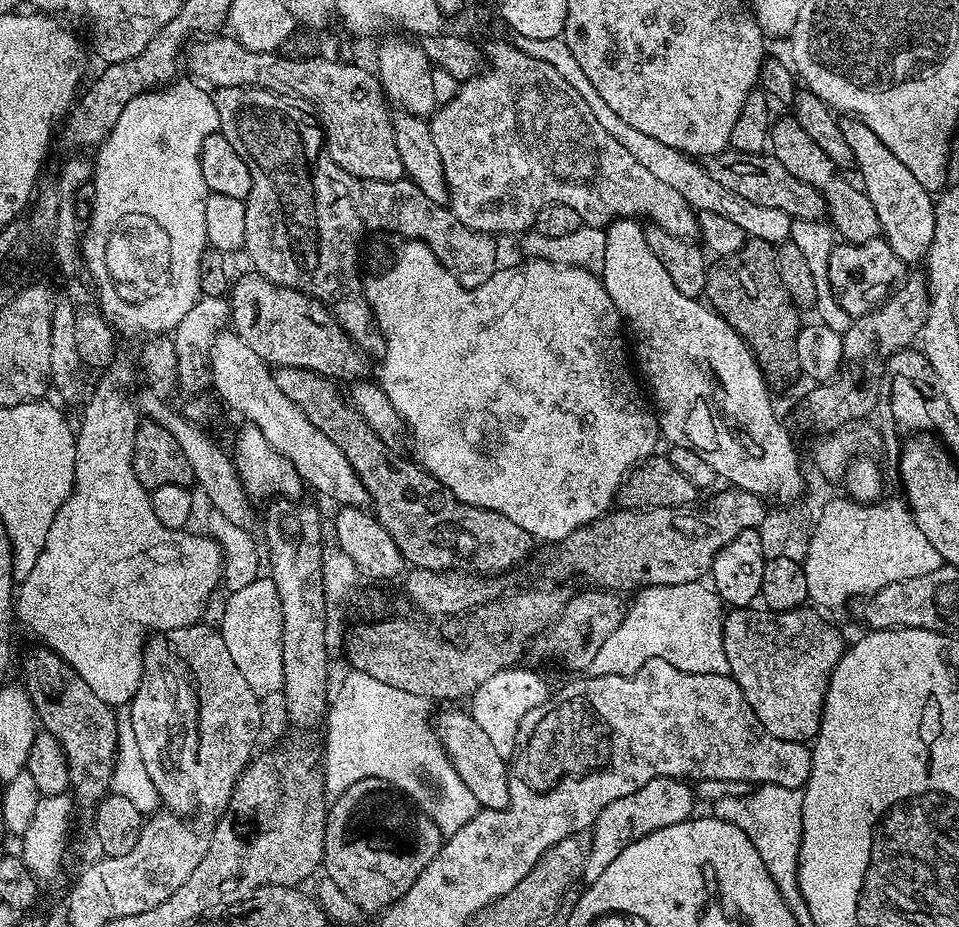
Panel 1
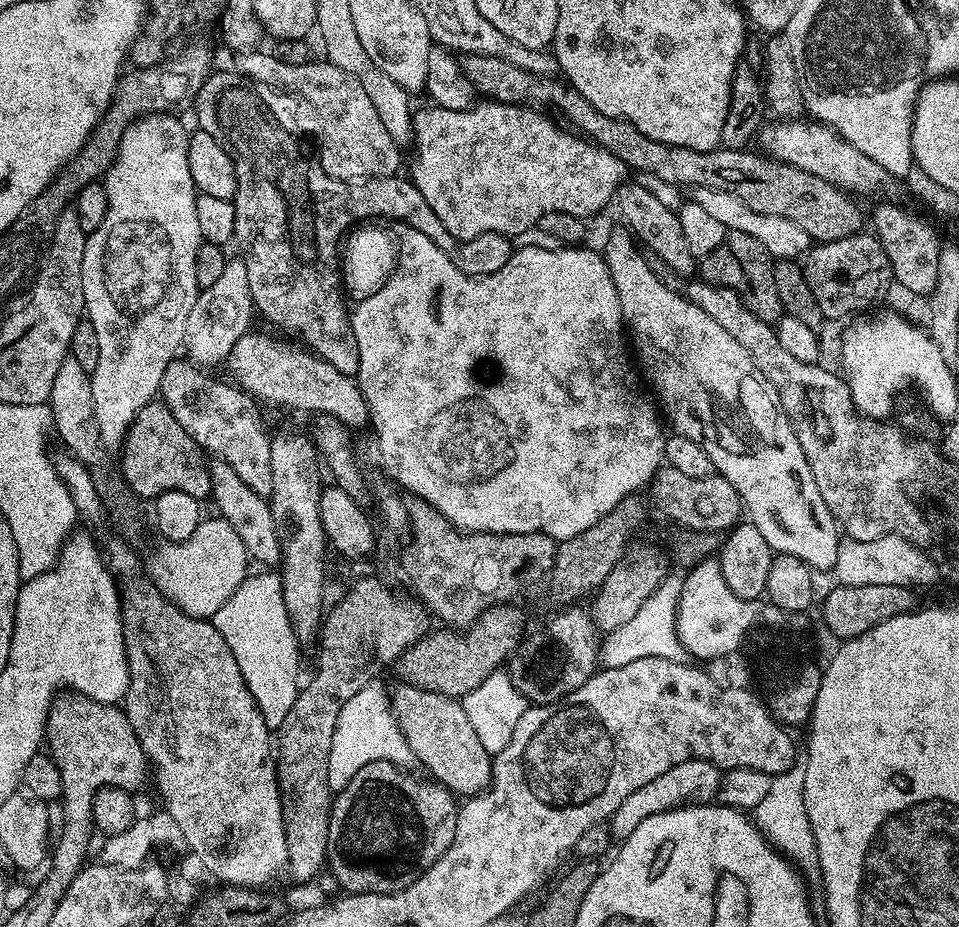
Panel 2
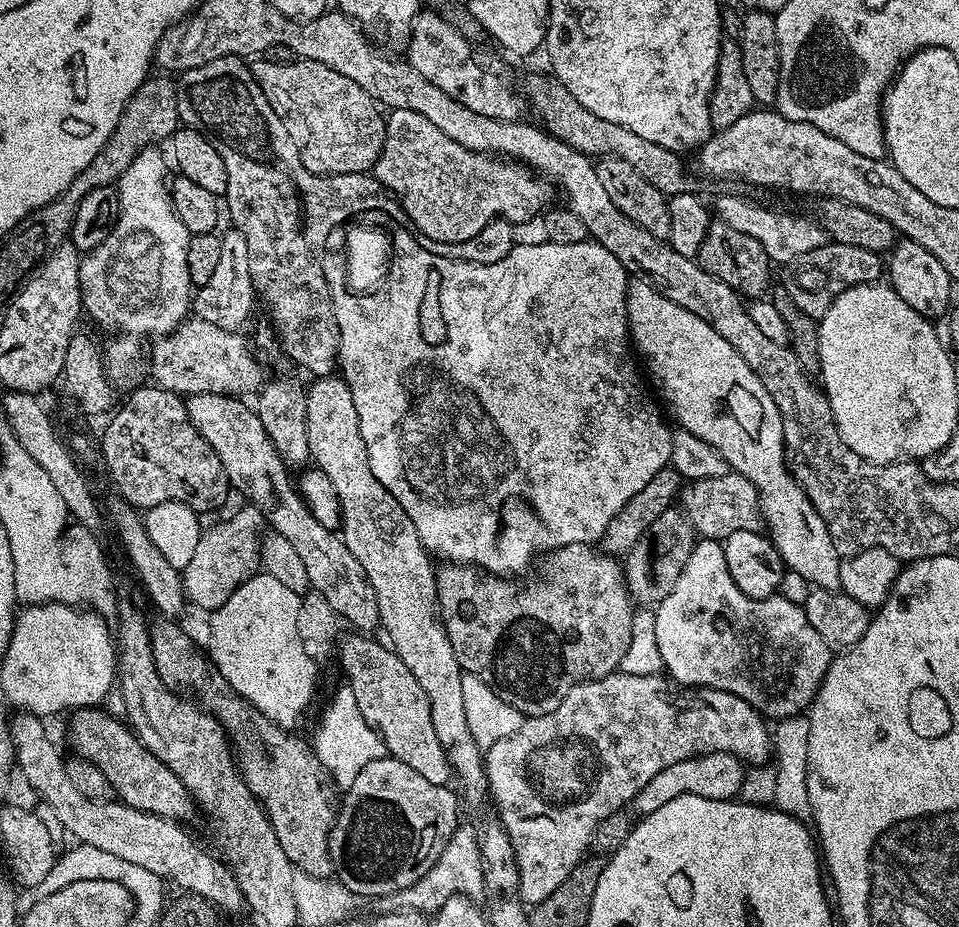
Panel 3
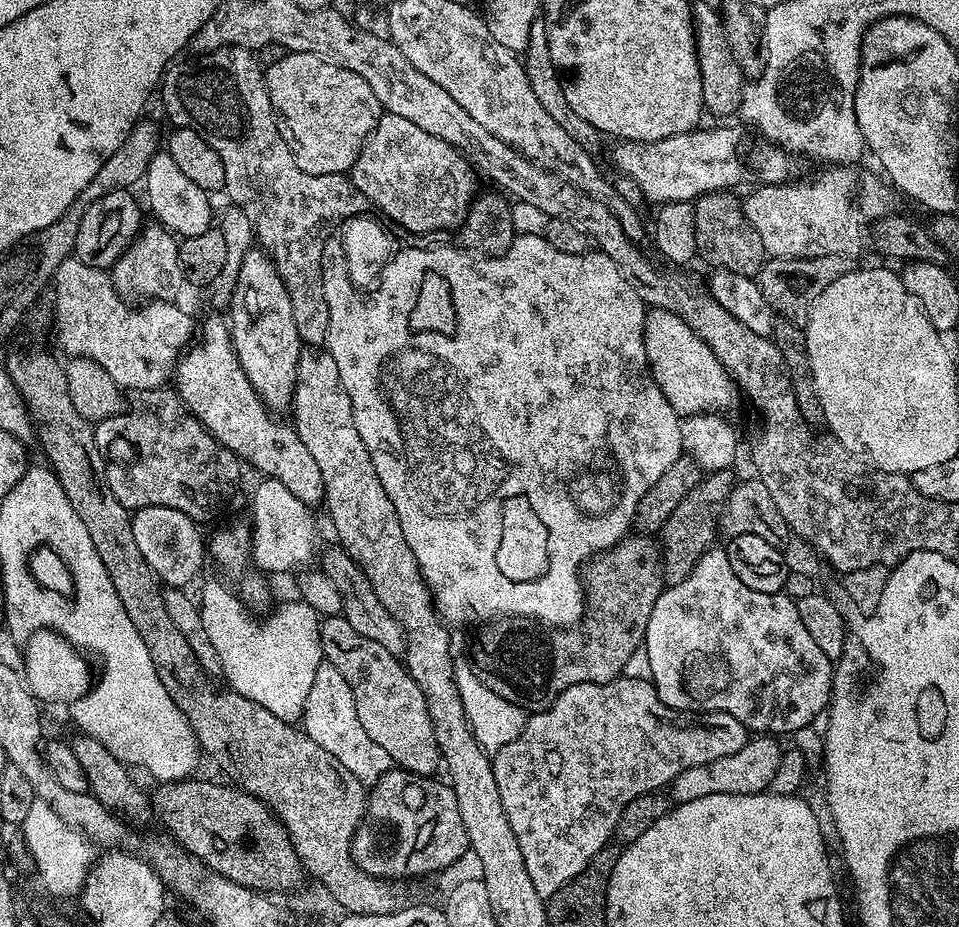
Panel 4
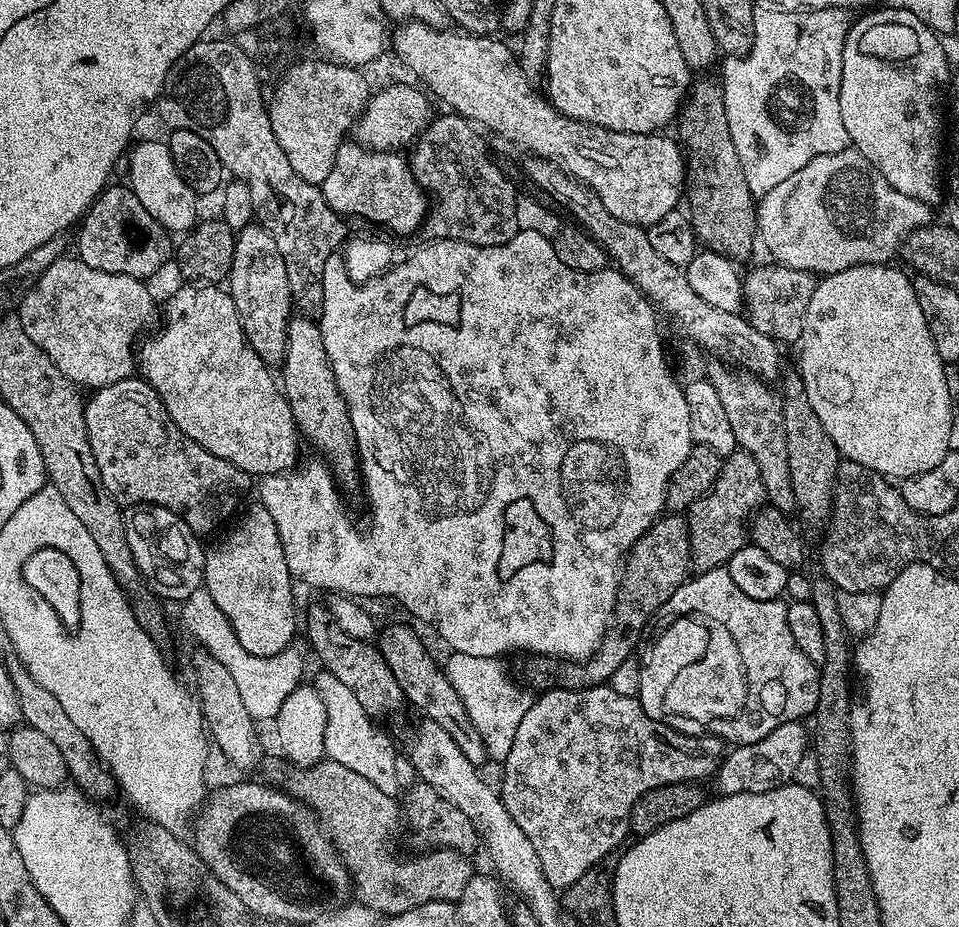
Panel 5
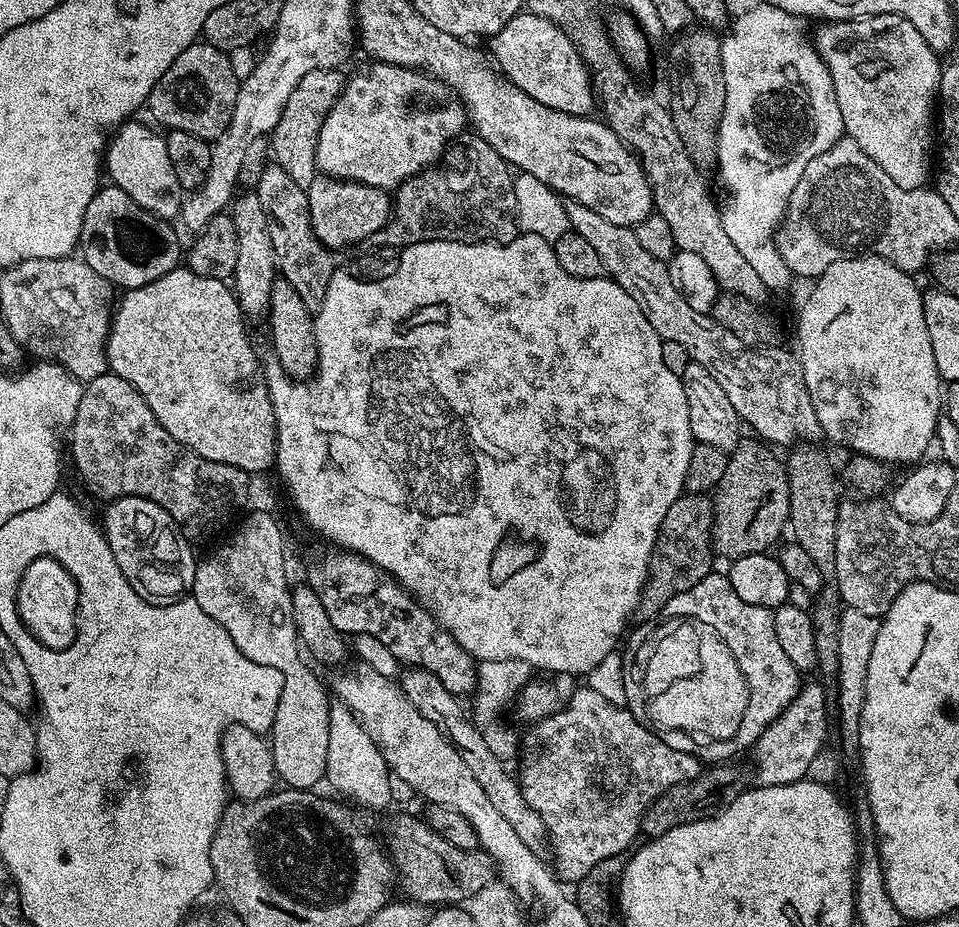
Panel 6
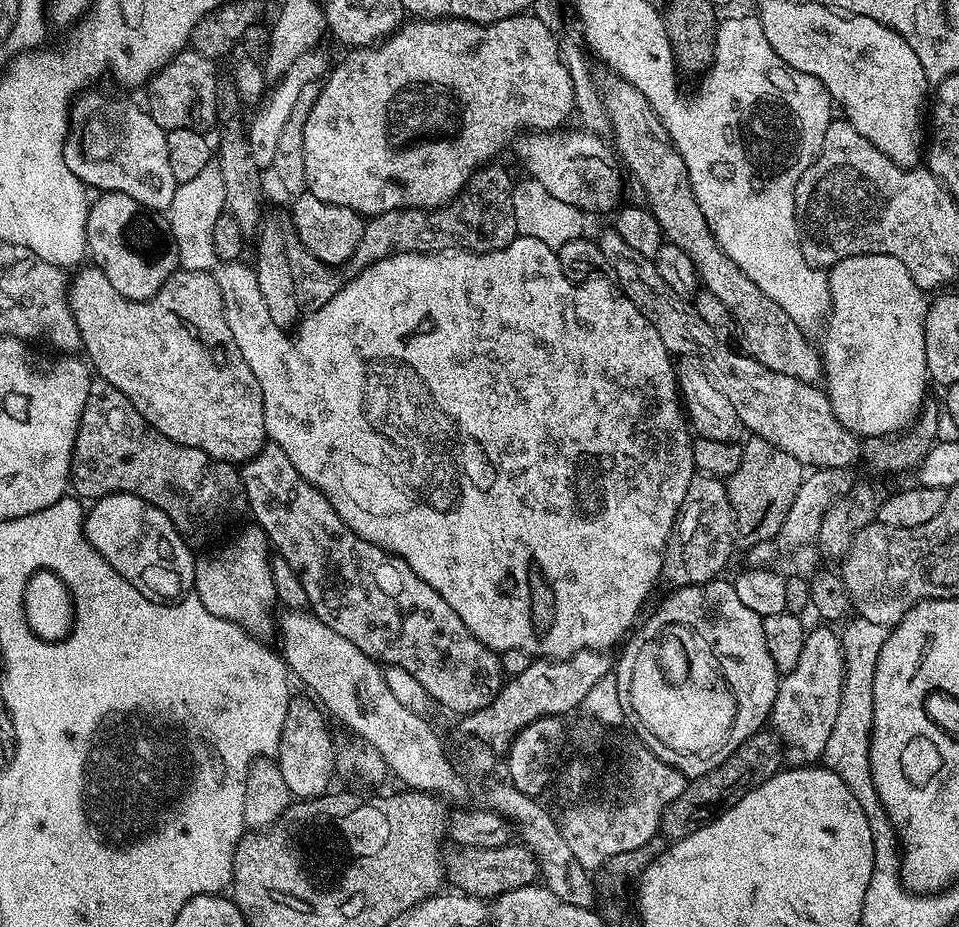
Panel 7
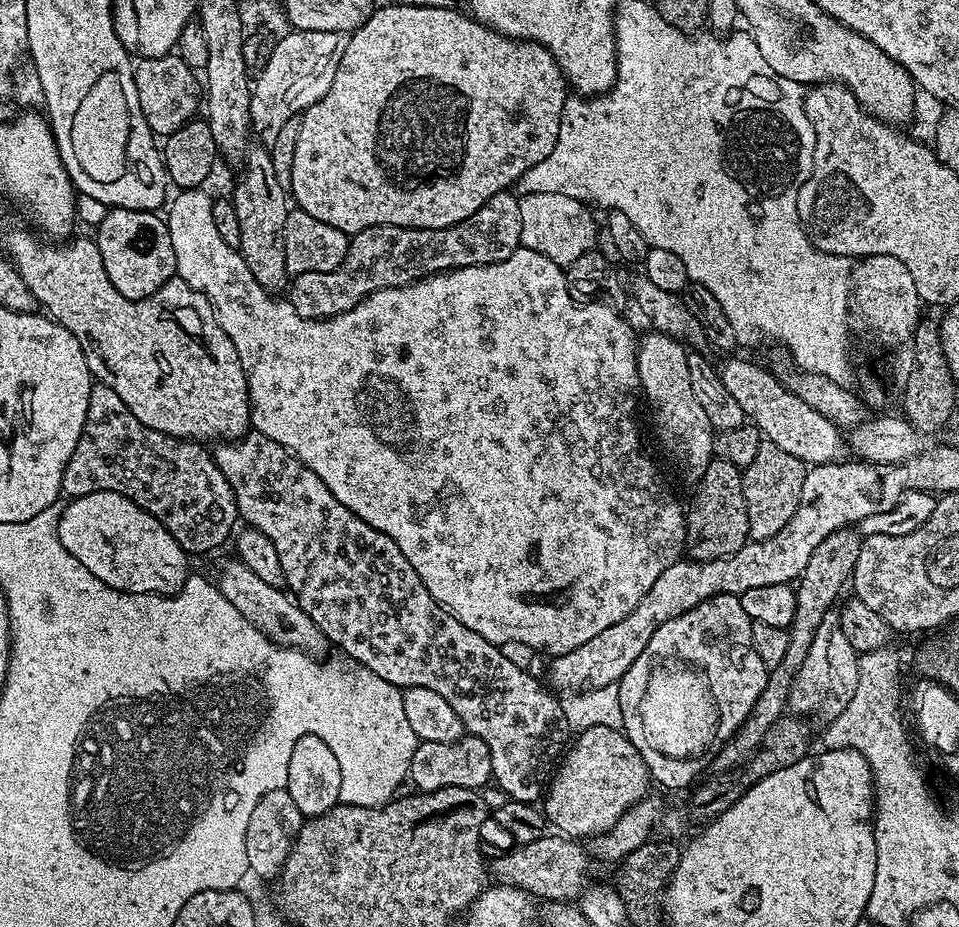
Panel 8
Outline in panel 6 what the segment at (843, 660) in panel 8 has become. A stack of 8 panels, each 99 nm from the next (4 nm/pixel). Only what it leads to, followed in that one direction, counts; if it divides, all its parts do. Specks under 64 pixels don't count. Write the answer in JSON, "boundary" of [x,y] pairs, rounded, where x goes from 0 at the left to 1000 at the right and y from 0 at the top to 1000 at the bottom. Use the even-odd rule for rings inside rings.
{"boundary":[[[839,737],[835,741],[834,746],[824,757],[824,762],[820,762],[820,766],[815,766],[806,775],[797,785],[797,791],[789,796],[787,803],[782,808],[784,814],[784,837],[789,847],[794,850],[799,848],[820,848],[824,844],[832,844],[839,840],[845,831],[845,822],[849,822],[849,818],[860,810],[861,803],[859,797],[863,794],[863,759],[865,764],[865,751],[859,748],[860,739]]]}

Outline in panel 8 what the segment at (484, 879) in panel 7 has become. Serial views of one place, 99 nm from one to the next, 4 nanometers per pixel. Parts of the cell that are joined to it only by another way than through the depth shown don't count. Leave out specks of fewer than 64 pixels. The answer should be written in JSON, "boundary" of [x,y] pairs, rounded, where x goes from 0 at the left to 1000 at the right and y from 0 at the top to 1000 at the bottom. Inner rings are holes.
{"boundary":[[[568,900],[565,904],[561,904],[561,908],[553,908],[552,910],[539,910],[531,914],[531,919],[526,919],[517,929],[512,929],[511,945],[518,955],[526,955],[532,958],[539,958],[545,962],[552,962],[560,972],[566,973],[601,973],[604,972],[609,959],[613,957],[617,945],[618,924],[615,922],[614,916],[609,915],[608,909],[602,908],[596,904],[589,904],[584,900]]]}

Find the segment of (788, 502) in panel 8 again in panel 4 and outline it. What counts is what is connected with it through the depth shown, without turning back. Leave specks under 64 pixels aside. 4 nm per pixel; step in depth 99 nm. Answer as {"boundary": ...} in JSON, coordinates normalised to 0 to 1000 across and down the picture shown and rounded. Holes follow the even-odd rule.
{"boundary":[[[758,505],[752,509],[745,509],[735,512],[730,519],[730,523],[704,548],[703,554],[692,565],[686,575],[687,586],[690,588],[690,599],[692,602],[692,628],[700,632],[711,628],[724,615],[724,611],[738,597],[738,592],[743,590],[746,578],[749,578],[749,548],[759,538],[763,532],[770,513],[766,513],[763,505]]]}

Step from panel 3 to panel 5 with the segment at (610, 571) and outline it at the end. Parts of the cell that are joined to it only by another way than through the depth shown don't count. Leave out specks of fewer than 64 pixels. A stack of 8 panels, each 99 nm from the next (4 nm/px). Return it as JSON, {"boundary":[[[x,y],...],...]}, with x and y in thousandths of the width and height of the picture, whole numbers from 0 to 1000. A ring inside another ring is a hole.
{"boundary":[[[692,554],[689,556],[676,571],[674,576],[669,576],[669,580],[665,580],[665,585],[661,585],[661,589],[655,594],[654,600],[649,605],[649,616],[647,619],[647,635],[642,642],[642,658],[640,668],[635,676],[634,683],[630,685],[630,691],[621,699],[615,711],[604,714],[585,714],[577,712],[574,708],[557,708],[547,707],[546,712],[542,716],[542,725],[545,737],[554,740],[559,744],[570,744],[574,742],[619,742],[630,740],[635,737],[640,727],[640,723],[644,723],[644,718],[649,718],[649,714],[660,711],[663,694],[673,685],[674,679],[677,676],[678,670],[681,668],[684,659],[699,645],[699,641],[703,641],[703,636],[707,636],[713,631],[713,627],[718,625],[719,614],[722,613],[722,586],[717,579],[717,562],[709,554]]]}

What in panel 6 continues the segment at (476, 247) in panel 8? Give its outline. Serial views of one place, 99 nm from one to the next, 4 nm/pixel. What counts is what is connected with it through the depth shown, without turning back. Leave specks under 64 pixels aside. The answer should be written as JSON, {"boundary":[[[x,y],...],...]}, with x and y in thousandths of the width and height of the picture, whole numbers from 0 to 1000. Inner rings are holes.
{"boundary":[[[499,145],[488,146],[481,146],[468,159],[454,183],[429,190],[412,204],[409,234],[398,248],[389,252],[387,262],[416,270],[449,259],[499,263],[529,261],[540,254],[532,179]],[[287,177],[276,180],[265,206],[279,232],[282,257],[286,257],[291,297],[300,302],[307,313],[311,313],[315,326],[319,326],[319,330],[328,339],[336,330],[340,309],[344,309],[344,300],[352,292],[352,285],[346,277],[349,275],[344,274],[343,269],[337,266],[327,252],[325,236],[321,230],[321,208]]]}

